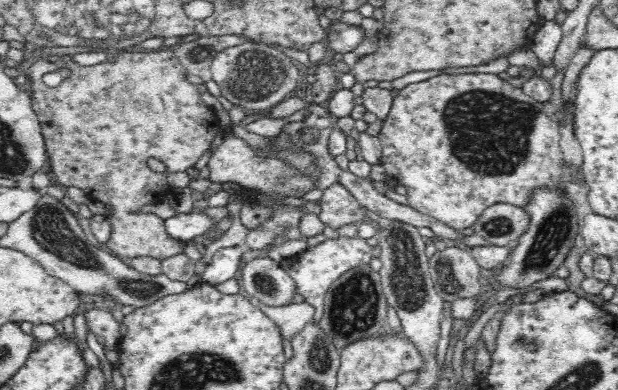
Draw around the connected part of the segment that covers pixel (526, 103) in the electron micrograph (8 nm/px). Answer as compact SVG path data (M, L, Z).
M440 74L425 81L408 84L399 90L398 94L394 97L389 115L382 120L382 128L377 135L382 145L380 164L385 168L388 179L407 188L407 200L409 200L409 206L412 209L429 215L455 230L463 230L471 227L483 215L483 211L489 209L491 205L509 203L510 205L523 208L531 201L535 189L541 189L543 186L548 189L559 189L559 185L562 183L563 167L571 167L565 162L563 152L561 152L561 145L559 145L561 137L559 128L561 124L562 119L555 122L547 116L547 113L543 111L543 104L540 101L529 97L522 88L514 87L506 80L499 78L497 74Z

